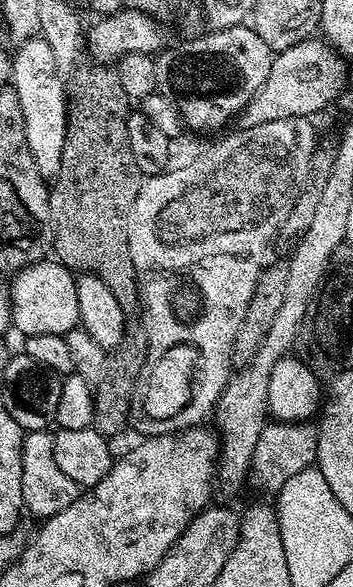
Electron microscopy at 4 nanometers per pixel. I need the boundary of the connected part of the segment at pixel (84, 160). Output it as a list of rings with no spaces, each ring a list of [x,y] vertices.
[[[80,66],[69,83],[67,132],[61,149],[61,169],[57,169],[49,187],[53,255],[64,267],[71,268],[72,272],[96,275],[105,281],[105,285],[109,285],[109,293],[117,297],[117,305],[121,305],[127,316],[135,317],[141,311],[141,288],[139,278],[135,276],[133,257],[129,253],[127,226],[133,201],[137,201],[141,176],[137,161],[133,161],[133,153],[129,149],[127,94],[125,89],[121,89],[121,80],[117,78],[114,66],[98,66]]]

